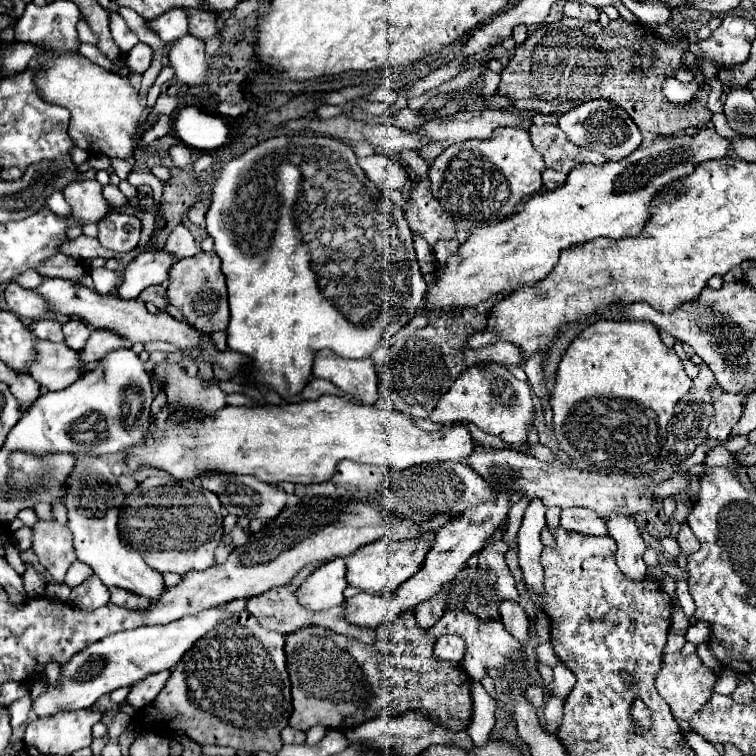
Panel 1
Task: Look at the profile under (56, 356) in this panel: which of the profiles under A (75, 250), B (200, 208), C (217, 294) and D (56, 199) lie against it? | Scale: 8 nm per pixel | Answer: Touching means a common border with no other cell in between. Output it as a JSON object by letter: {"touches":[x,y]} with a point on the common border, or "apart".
{"A":"apart","B":"apart","C":"apart","D":"apart"}

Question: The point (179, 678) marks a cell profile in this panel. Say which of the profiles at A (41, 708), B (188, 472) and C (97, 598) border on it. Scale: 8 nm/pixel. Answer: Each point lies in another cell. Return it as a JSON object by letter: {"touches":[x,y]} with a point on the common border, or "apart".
{"A":{"touches":[199,638]},"B":"apart","C":"apart"}

